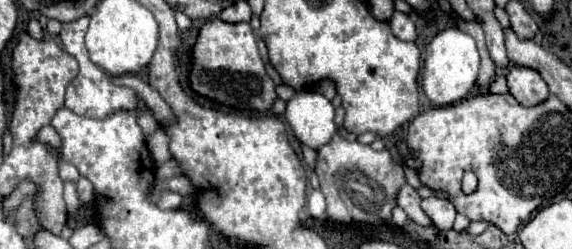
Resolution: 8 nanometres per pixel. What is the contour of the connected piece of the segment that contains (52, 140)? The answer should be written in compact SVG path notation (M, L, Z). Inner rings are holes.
M52 125L42 127L42 129L38 131L38 135L34 137L34 141L50 143L50 145L52 145L52 147L56 147L56 149L60 149L60 147L62 147L62 137L58 137L58 133L56 133L56 129L54 129Z

